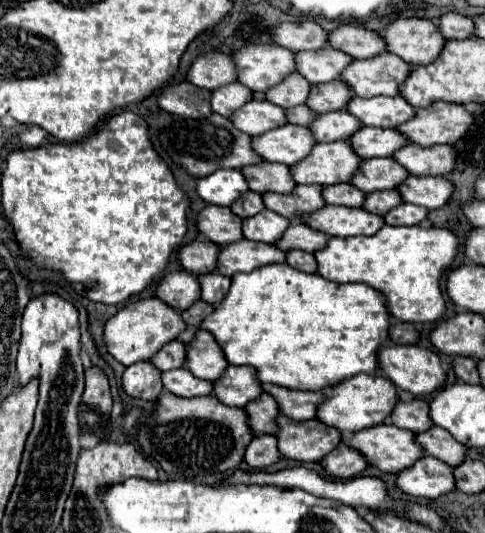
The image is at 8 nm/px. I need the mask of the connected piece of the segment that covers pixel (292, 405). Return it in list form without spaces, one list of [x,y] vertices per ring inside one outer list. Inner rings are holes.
[[[262,384],[262,388],[278,400],[282,414],[296,420],[316,418],[316,406],[320,406],[320,398],[324,398],[324,392],[300,392],[272,384]]]

